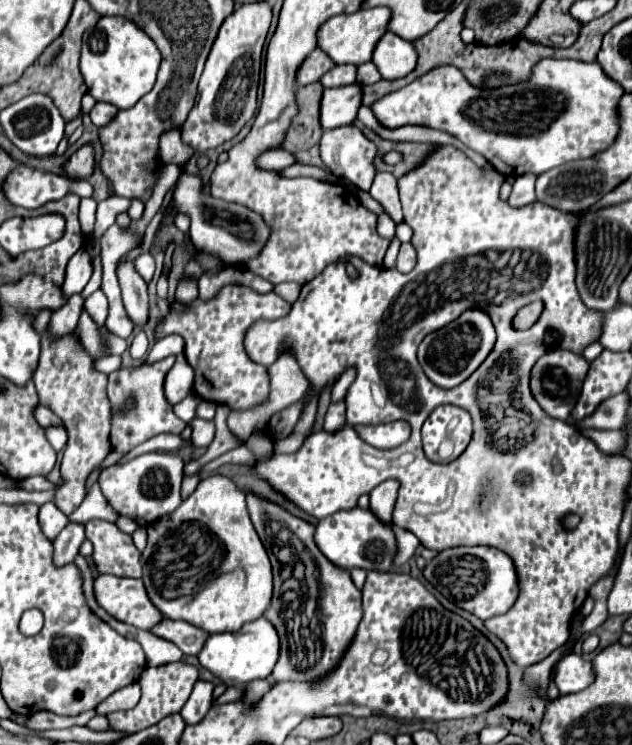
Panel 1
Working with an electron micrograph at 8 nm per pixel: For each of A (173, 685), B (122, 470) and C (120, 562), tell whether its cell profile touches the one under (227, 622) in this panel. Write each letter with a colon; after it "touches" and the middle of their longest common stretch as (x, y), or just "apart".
A: apart
B: touches (165, 514)
C: touches (141, 564)

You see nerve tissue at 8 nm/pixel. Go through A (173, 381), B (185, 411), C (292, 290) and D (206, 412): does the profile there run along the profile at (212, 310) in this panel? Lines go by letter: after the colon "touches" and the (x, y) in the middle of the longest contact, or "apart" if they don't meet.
A: touches (192, 369)
B: touches (196, 395)
C: touches (281, 297)
D: touches (209, 401)

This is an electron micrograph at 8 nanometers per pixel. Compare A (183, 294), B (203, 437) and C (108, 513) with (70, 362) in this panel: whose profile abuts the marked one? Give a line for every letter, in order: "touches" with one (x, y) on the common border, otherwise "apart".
A: apart
B: apart
C: touches (79, 504)

